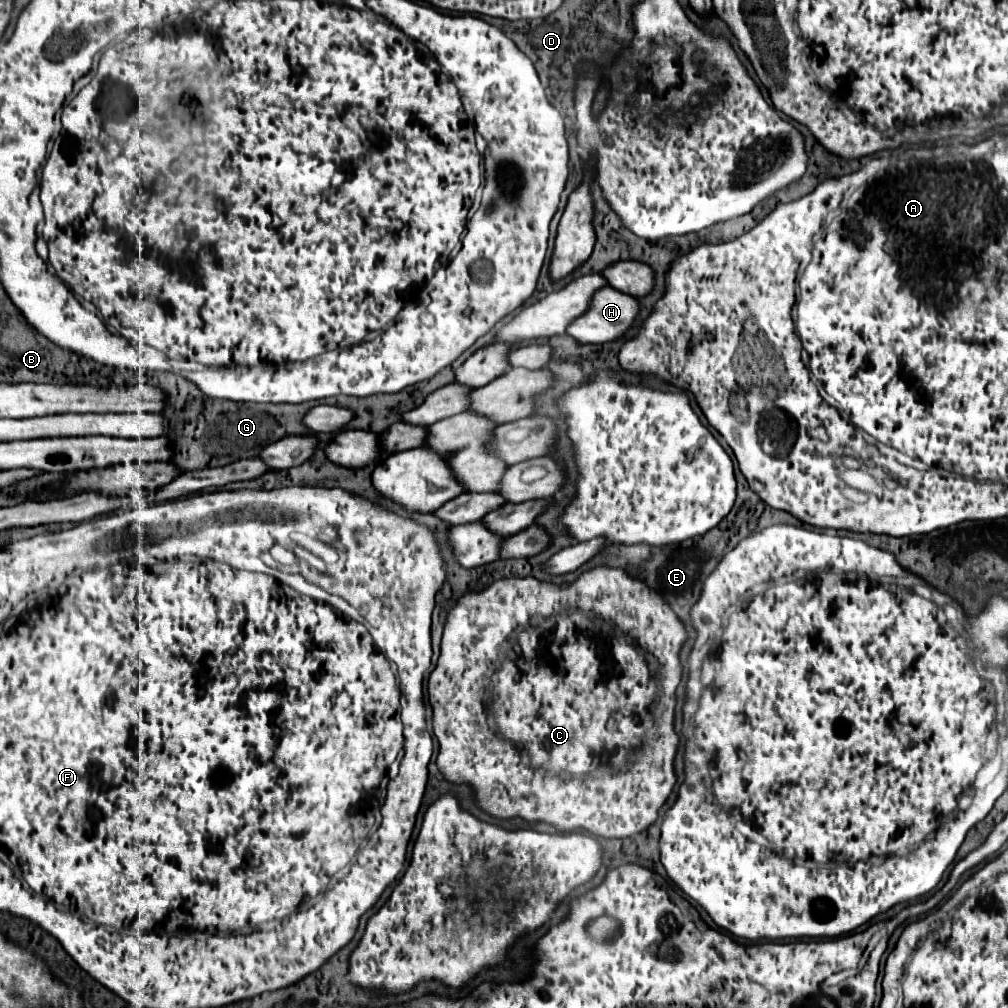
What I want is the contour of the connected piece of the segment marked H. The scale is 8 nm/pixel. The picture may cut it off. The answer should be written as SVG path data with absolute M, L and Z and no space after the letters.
M602 286L594 292L594 296L590 300L590 308L566 326L566 334L572 336L574 340L578 340L580 344L604 344L604 342L610 342L610 340L622 336L634 322L636 314L638 314L638 302L634 296L618 292L610 286Z

